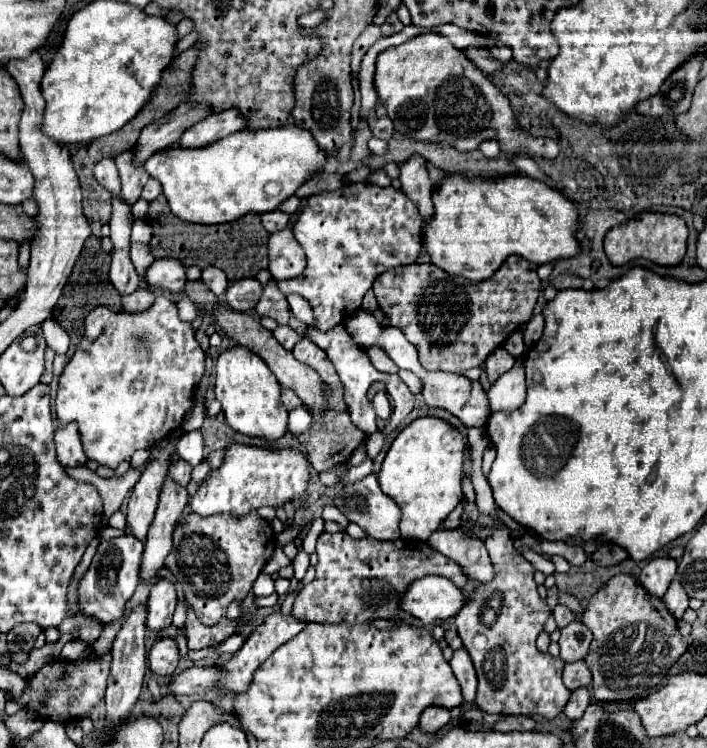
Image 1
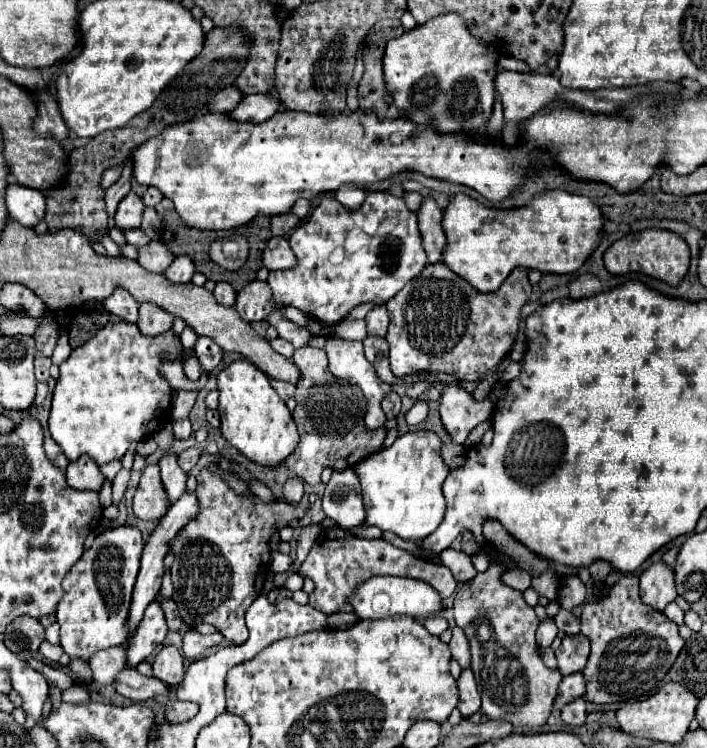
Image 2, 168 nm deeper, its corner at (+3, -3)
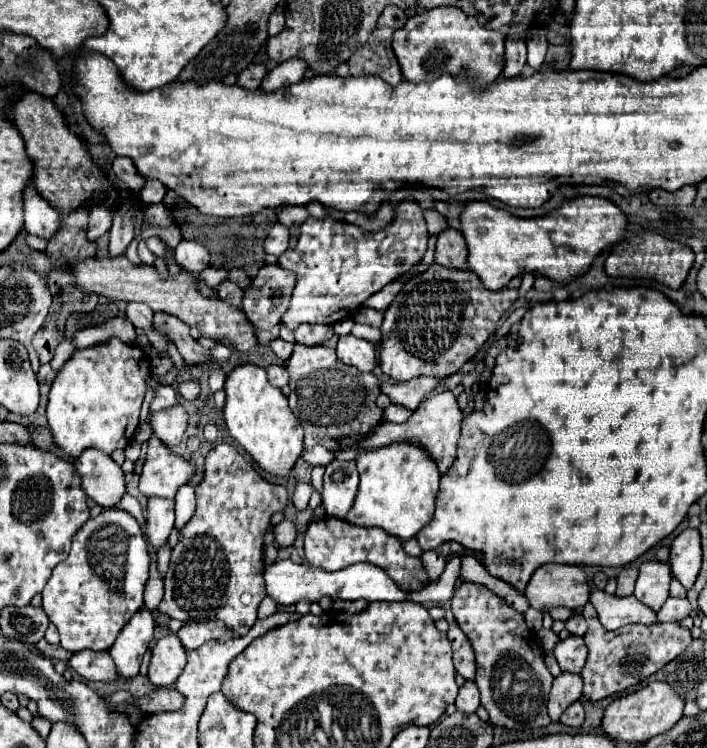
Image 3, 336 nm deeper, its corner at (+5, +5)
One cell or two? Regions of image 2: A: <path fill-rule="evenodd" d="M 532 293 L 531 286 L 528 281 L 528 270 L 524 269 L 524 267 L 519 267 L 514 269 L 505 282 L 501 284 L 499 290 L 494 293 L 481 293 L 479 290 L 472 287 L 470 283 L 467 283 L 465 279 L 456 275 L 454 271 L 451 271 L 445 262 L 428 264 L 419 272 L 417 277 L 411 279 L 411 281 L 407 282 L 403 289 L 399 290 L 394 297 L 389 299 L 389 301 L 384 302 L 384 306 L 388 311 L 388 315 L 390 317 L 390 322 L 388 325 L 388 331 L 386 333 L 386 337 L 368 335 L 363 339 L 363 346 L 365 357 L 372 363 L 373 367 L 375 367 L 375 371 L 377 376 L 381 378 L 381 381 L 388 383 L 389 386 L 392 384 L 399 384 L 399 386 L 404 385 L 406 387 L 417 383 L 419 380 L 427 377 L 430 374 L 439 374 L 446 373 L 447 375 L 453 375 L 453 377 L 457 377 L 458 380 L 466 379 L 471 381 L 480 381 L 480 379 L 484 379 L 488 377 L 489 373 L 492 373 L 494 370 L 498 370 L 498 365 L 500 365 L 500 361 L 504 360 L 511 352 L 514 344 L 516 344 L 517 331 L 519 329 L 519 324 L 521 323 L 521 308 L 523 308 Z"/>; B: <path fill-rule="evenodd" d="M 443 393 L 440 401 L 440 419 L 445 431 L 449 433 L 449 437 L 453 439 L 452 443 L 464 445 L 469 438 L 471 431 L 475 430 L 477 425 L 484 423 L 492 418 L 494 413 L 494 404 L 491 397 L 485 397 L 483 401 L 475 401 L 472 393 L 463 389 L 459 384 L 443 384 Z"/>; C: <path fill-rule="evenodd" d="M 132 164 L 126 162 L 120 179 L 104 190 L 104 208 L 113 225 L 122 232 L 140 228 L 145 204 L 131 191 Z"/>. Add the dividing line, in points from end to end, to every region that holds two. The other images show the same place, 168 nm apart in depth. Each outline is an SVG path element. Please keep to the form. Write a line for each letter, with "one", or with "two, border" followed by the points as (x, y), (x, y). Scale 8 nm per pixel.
A: two, border (385, 338), (389, 347), (390, 371), (396, 377), (401, 378), (421, 371), (427, 375)
B: one
C: two, border (131, 192), (118, 203), (112, 221)

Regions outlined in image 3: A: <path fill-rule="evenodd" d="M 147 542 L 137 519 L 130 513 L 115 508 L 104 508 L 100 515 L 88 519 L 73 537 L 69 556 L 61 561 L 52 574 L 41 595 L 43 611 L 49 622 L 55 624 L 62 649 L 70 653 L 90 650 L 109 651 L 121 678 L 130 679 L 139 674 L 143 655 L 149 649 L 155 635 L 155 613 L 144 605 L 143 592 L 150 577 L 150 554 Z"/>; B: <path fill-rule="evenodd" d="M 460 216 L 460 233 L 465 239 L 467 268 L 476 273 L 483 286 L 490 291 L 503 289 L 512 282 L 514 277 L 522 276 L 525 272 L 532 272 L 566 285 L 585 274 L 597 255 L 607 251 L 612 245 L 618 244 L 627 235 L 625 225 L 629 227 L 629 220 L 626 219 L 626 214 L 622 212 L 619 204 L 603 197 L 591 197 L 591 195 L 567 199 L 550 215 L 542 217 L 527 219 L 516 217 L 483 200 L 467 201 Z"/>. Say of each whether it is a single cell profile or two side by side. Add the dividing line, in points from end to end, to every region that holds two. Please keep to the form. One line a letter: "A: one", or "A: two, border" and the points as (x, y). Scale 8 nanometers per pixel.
A: two, border (143, 604), (128, 619), (108, 650)
B: one

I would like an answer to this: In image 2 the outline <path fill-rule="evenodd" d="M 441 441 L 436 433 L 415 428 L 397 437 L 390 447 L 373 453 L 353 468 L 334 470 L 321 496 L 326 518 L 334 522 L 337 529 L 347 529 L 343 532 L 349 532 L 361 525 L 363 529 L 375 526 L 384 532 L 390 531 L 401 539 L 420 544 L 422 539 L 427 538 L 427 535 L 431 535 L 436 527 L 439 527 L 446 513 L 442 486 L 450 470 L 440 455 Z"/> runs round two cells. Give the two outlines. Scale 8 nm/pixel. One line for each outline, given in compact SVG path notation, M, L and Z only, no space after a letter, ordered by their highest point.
M415 428L397 437L390 447L355 464L353 470L359 478L366 511L363 529L379 527L384 532L390 531L401 539L420 544L439 527L446 513L442 486L450 473L440 455L441 441L436 433Z
M353 468L334 470L322 493L322 509L326 518L334 522L337 529L349 532L363 524L366 511L361 498L361 485Z

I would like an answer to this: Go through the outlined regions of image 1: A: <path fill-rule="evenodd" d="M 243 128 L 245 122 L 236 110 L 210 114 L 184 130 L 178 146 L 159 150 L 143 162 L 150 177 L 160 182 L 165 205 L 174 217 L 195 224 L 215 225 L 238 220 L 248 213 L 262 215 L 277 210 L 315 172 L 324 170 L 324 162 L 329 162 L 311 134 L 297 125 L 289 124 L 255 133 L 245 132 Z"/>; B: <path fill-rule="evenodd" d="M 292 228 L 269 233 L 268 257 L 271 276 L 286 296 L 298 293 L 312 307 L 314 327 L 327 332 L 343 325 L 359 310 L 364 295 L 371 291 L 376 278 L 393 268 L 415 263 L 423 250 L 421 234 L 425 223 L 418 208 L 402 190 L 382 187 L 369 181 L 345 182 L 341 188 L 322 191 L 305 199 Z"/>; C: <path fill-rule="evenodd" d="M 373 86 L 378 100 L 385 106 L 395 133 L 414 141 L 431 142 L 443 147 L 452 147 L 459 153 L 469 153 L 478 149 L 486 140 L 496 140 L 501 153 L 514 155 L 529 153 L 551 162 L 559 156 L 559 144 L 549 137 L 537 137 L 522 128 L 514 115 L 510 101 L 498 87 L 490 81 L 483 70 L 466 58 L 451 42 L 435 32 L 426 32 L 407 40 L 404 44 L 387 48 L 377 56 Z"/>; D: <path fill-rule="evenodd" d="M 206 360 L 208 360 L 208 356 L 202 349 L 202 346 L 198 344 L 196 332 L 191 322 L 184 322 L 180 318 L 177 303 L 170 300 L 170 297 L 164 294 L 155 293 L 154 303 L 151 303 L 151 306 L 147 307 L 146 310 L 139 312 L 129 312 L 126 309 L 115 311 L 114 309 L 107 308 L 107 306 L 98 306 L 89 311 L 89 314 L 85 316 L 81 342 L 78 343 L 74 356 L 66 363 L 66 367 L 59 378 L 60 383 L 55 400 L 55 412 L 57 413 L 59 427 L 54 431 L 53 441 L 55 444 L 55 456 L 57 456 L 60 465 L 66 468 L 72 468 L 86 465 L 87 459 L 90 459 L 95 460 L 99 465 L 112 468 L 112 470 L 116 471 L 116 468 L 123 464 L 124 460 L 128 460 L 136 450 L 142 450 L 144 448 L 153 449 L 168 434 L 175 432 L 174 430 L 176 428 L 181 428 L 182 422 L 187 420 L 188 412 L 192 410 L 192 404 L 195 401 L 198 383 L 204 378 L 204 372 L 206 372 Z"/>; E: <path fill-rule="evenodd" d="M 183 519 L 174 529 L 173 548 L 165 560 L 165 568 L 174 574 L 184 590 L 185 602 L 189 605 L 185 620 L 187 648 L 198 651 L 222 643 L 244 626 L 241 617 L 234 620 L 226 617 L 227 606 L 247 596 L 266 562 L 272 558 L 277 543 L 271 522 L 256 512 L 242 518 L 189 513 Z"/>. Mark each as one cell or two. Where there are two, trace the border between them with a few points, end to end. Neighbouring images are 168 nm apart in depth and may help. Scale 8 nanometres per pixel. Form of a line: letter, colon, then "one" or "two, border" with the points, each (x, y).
A: two, border (242, 130), (234, 131), (200, 147), (176, 146)
B: two, border (292, 228), (293, 236), (304, 252), (305, 266), (297, 276), (277, 282)
C: one
D: two, border (59, 427), (66, 425), (70, 421), (75, 423), (79, 431), (83, 452), (87, 458)
E: two, border (189, 606), (196, 616), (207, 625), (212, 625), (225, 615)

